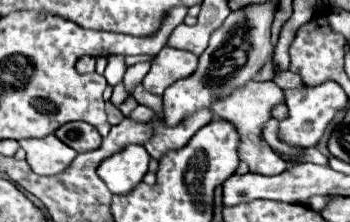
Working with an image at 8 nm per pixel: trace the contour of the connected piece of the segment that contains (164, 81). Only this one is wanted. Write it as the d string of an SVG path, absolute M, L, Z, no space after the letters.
M166 44L162 48L162 52L154 56L152 68L144 76L142 86L152 94L162 96L162 92L172 82L176 82L178 78L190 76L194 70L196 70L196 56L192 52L178 50L178 48L172 48Z

